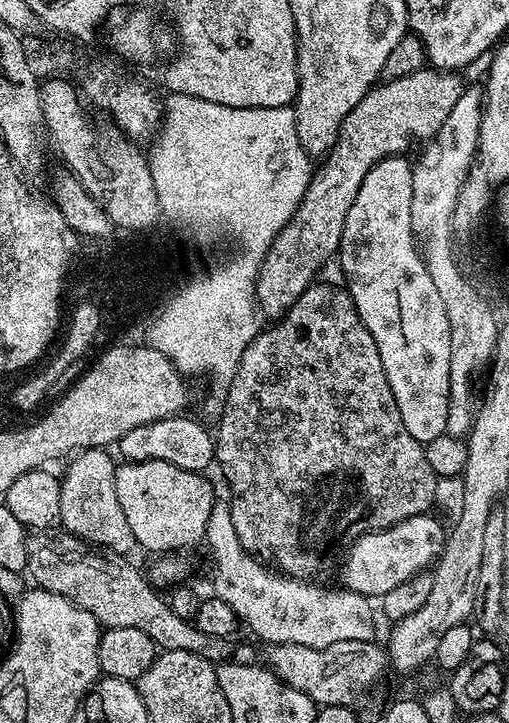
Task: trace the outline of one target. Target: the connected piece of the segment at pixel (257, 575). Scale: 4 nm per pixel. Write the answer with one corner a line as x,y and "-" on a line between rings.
217,499
210,510
204,540
212,555
211,595
222,598
233,608
237,617
248,623
249,630
264,639
265,645
294,642
298,646
325,648
334,646
334,642
370,640
377,635
376,612
369,597
347,590
335,592
332,588
319,588
312,584
316,582
277,574
271,567
263,568
256,561
259,559
242,546
238,530
234,530
232,506
227,499

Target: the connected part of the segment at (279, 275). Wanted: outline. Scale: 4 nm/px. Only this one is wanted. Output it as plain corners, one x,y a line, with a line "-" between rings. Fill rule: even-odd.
428,66
412,74
403,75
402,78
383,81
375,85
354,106
354,110
350,110
350,114
343,119
342,126
339,128
335,146
313,171
311,182
308,183
302,202
296,207
290,222
275,236
274,242
263,256
263,262
260,263
259,273
256,276
256,297
263,315
265,313
270,320
282,317
289,306
293,305
315,281
318,270
330,257
333,259
339,253
346,215
357,198
362,179
373,166
386,157
405,153
405,149
414,138
427,138
428,140
435,137
439,127
445,122
466,87
465,81
460,81
456,76
459,75
455,71
437,70

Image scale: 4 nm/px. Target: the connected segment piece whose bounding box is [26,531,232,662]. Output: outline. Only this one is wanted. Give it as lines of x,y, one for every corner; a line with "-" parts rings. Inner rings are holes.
61,531
60,536
40,534
28,546
27,575
32,575
39,587
50,590
54,594
62,594
74,606
82,606
104,628
131,626
134,630
142,630
142,634
150,634
157,649
186,650
199,652
207,660
224,662
229,659
232,648
223,636
202,634
190,620
178,618
174,610
170,610
167,599
159,596
151,579
144,576
134,565
120,554
105,554
93,545
87,544
71,533

